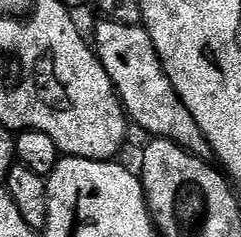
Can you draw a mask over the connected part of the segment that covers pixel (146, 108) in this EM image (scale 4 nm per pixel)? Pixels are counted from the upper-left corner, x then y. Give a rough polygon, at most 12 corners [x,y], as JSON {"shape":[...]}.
{"shape":[[105,19],[92,45],[127,118],[202,161],[204,131],[149,31]]}

